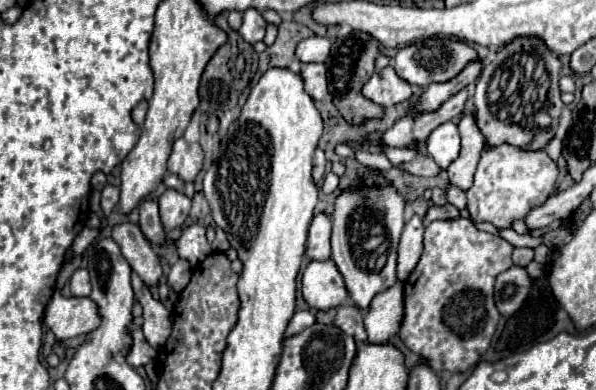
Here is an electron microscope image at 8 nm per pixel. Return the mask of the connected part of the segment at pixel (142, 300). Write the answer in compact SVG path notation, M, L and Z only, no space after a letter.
M133 274L133 290L137 302L143 308L143 334L147 342L155 350L159 350L165 346L165 340L171 332L171 310L167 310L163 302L153 298L151 290L143 284L143 280L137 274Z

